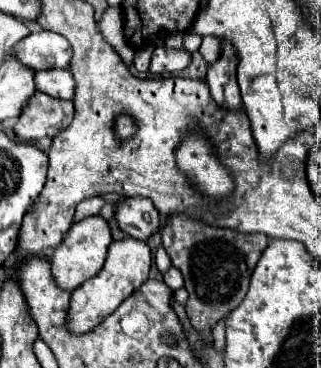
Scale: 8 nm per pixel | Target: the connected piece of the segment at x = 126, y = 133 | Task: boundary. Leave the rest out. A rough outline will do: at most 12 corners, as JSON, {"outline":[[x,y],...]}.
{"outline":[[117,119],[117,137],[127,139],[135,133],[133,119]]}

